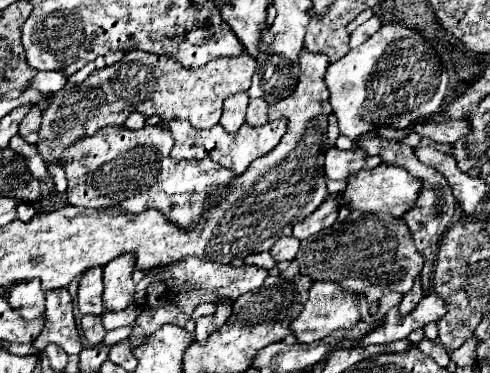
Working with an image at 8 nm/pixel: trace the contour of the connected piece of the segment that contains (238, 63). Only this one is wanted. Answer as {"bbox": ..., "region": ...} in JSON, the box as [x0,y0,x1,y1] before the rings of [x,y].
{"bbox":[38,50,256,162],"region":[[[132,50],[126,52],[124,58],[112,66],[106,66],[102,70],[94,70],[82,84],[66,84],[60,92],[52,94],[52,106],[42,112],[42,128],[38,132],[38,152],[44,158],[44,162],[52,160],[58,162],[64,148],[72,146],[80,136],[92,136],[104,126],[122,126],[126,118],[132,112],[140,112],[144,116],[160,116],[162,120],[190,120],[194,128],[212,128],[218,124],[222,114],[222,102],[226,96],[236,92],[246,92],[250,88],[250,78],[254,74],[256,60],[252,60],[248,54],[236,56],[236,58],[216,58],[210,60],[206,66],[188,70],[178,60],[172,60],[168,56],[156,56],[150,52]]]}

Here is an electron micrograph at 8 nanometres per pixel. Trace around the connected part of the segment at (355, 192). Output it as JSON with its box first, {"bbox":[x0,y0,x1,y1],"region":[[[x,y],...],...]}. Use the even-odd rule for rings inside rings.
{"bbox":[340,164,420,218],"region":[[[380,164],[374,170],[360,170],[358,176],[352,176],[348,180],[346,192],[342,192],[340,202],[348,204],[352,210],[362,210],[362,212],[372,212],[372,214],[390,214],[394,218],[402,218],[412,204],[416,204],[416,196],[420,194],[420,180],[410,176],[404,168],[400,166],[386,166]]]}

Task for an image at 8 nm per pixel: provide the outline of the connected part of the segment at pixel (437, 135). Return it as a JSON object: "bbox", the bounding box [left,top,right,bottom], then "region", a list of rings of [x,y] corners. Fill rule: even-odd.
{"bbox":[416,118,470,144],"region":[[[466,118],[460,120],[444,120],[444,124],[420,124],[420,130],[416,130],[420,136],[428,136],[440,144],[454,144],[460,138],[464,138],[464,132],[468,132],[470,124]]]}

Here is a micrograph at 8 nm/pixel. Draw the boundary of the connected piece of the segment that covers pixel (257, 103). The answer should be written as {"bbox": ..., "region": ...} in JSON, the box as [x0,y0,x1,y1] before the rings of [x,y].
{"bbox":[246,98,268,126],"region":[[[252,98],[248,104],[248,114],[246,114],[246,124],[250,126],[264,126],[268,122],[268,102],[260,98]]]}

